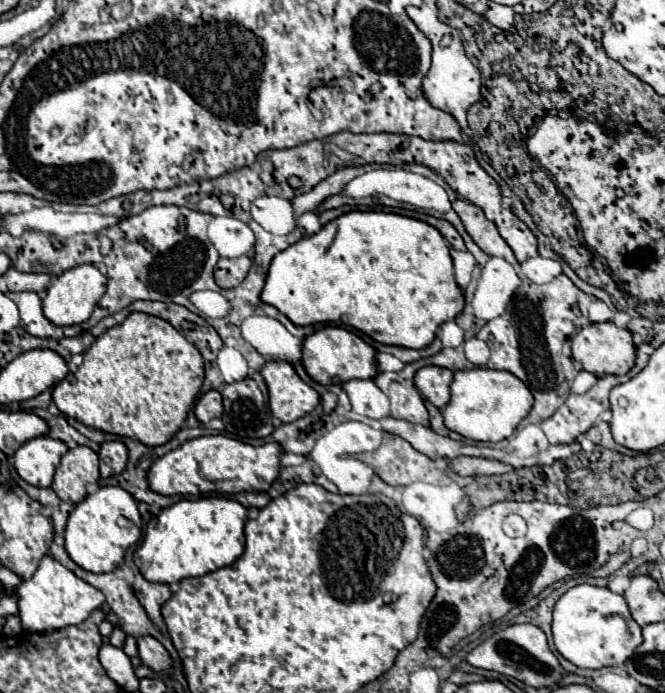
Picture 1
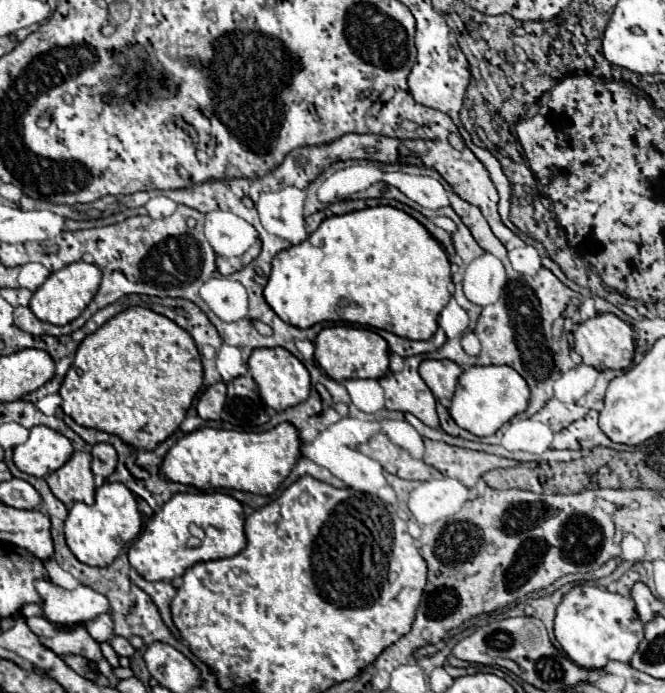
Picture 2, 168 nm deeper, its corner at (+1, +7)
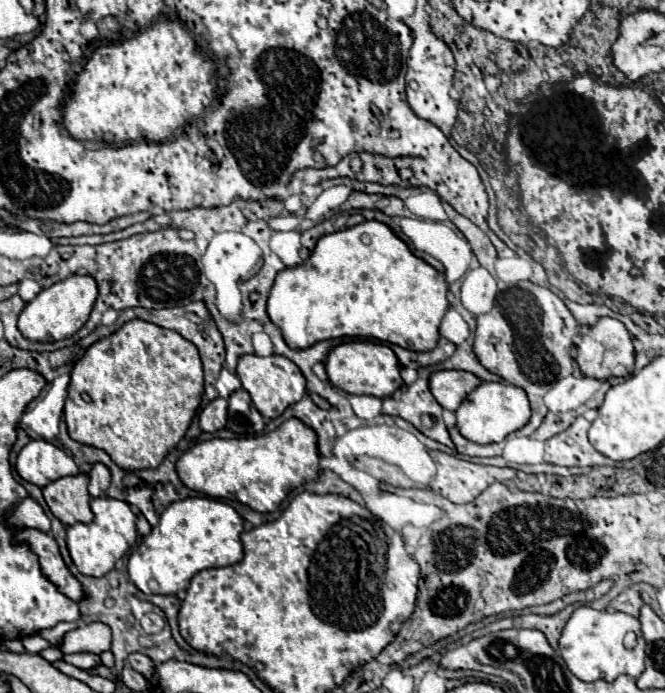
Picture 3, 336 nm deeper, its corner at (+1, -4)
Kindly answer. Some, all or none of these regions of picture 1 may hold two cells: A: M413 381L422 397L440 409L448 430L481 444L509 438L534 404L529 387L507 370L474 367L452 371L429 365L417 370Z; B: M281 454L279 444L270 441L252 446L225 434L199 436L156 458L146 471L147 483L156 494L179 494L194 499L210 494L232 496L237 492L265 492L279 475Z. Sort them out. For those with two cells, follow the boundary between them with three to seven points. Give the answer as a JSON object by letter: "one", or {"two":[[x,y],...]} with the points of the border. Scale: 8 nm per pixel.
{"A":{"two":[[454,371],[449,384],[448,402],[439,408]]},"B":"one"}

